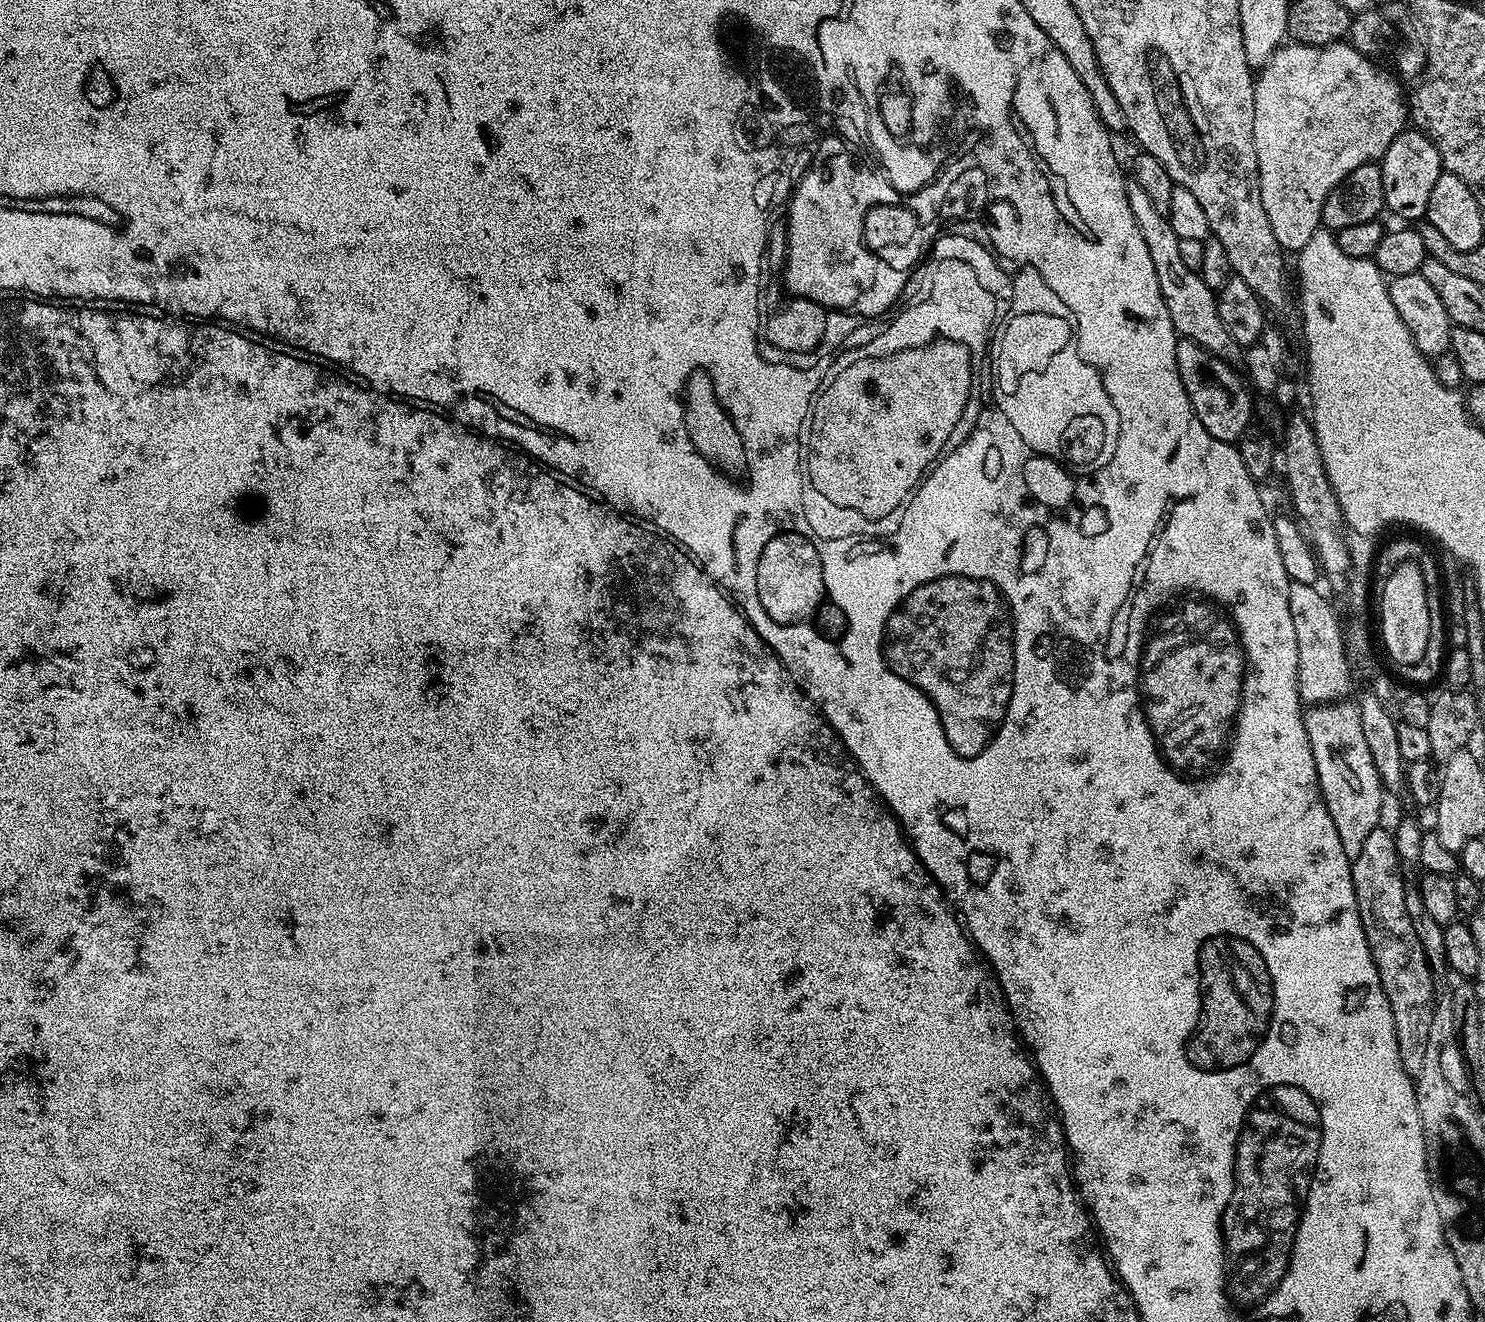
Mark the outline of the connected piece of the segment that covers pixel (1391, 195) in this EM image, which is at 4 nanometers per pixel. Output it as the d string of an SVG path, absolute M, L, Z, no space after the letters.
M1402 131L1396 135L1394 142L1390 142L1386 154L1380 157L1378 163L1382 170L1385 209L1389 213L1392 211L1400 222L1423 221L1428 215L1430 193L1434 191L1434 182L1438 182L1442 171L1440 155L1434 142L1430 142L1430 138L1423 132Z

